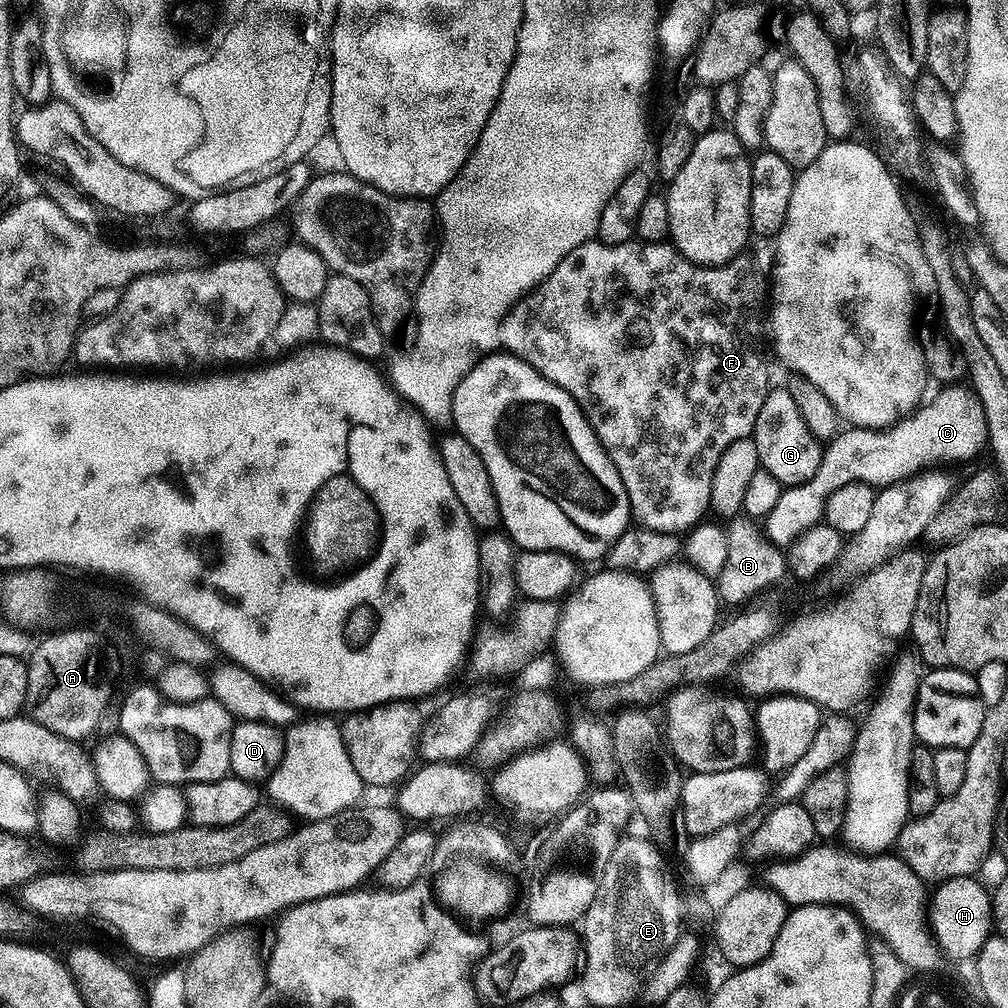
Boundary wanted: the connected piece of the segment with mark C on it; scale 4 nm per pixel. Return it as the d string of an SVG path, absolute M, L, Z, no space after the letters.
M946 386L938 393L928 405L917 407L915 411L896 421L895 424L881 430L879 428L857 428L849 427L840 430L827 443L820 457L820 465L814 474L804 484L799 484L793 488L785 487L781 491L778 502L770 510L770 514L762 521L762 536L767 543L777 546L791 546L796 540L809 532L816 524L824 519L824 503L842 486L851 484L871 484L873 486L887 486L898 484L902 480L907 480L909 476L925 469L934 460L968 460L971 456L976 456L988 443L988 427L984 411L980 405L980 400L976 393L962 386Z

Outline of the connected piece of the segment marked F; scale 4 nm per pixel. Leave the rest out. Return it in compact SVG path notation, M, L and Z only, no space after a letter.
M599 239L588 240L582 246L570 250L558 266L537 288L525 294L504 316L500 327L500 343L505 353L525 360L538 370L554 386L562 386L578 402L584 417L590 422L594 434L602 442L610 462L626 486L628 502L632 507L631 519L639 527L658 532L684 534L701 521L700 516L710 508L710 482L714 478L714 466L722 458L722 450L735 440L747 440L758 422L758 410L766 402L770 391L768 384L768 360L764 357L766 344L766 301L770 296L770 284L760 273L760 268L748 254L735 256L729 264L705 266L694 264L675 246L668 242L629 242L627 244L602 244Z

